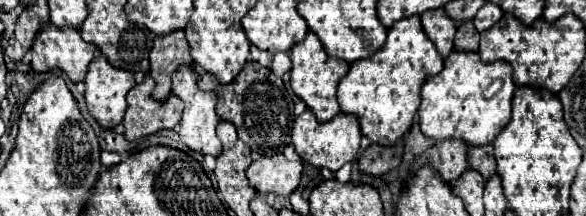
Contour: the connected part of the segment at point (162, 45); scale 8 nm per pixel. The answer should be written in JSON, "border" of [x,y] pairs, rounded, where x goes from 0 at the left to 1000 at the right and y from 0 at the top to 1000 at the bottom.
{"border":[[[295,144],[295,162],[282,162],[282,181],[265,181],[258,236],[258,356],[268,384],[261,412],[265,468],[285,468],[292,440],[292,347],[309,310],[329,310],[329,273],[323,255],[323,199],[312,144]]]}

